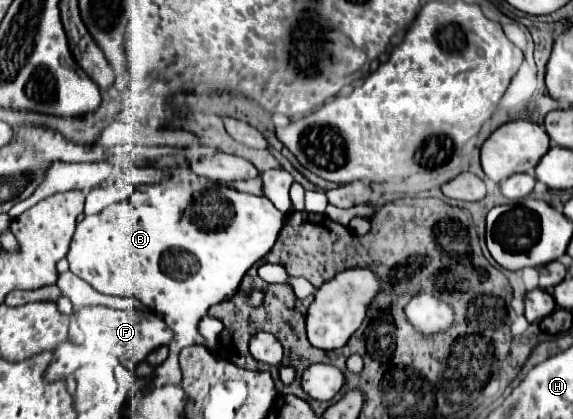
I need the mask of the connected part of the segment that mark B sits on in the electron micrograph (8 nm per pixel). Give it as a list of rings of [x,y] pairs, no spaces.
[[[187,169],[169,171],[173,173],[171,179],[157,185],[139,185],[129,199],[109,205],[97,215],[83,217],[83,221],[77,223],[77,231],[67,253],[71,273],[87,281],[95,291],[117,297],[135,297],[155,313],[161,313],[165,323],[175,331],[175,341],[169,345],[171,355],[165,363],[155,367],[155,379],[142,390],[145,393],[161,385],[181,385],[177,357],[183,347],[205,345],[205,340],[209,348],[217,344],[224,325],[218,319],[208,316],[207,309],[231,295],[239,287],[247,269],[269,253],[287,217],[265,197],[255,197],[223,187],[217,181],[199,177]]]

